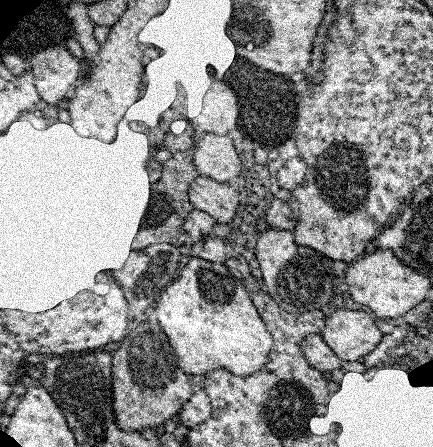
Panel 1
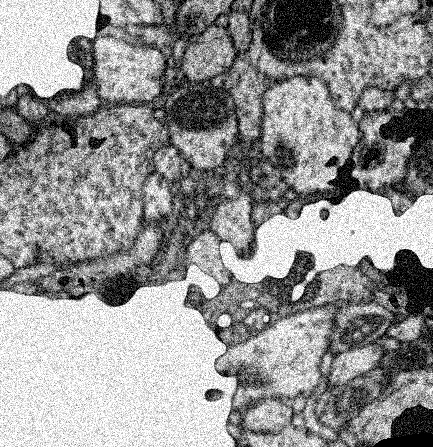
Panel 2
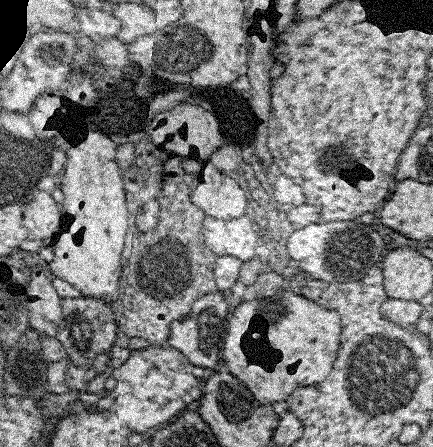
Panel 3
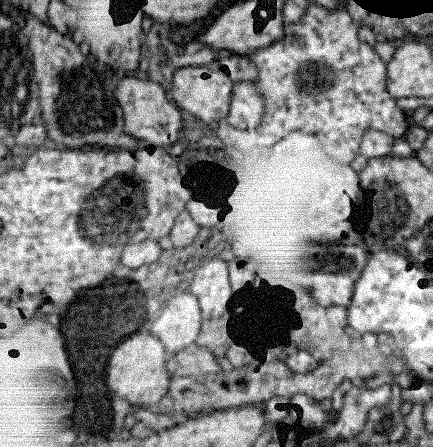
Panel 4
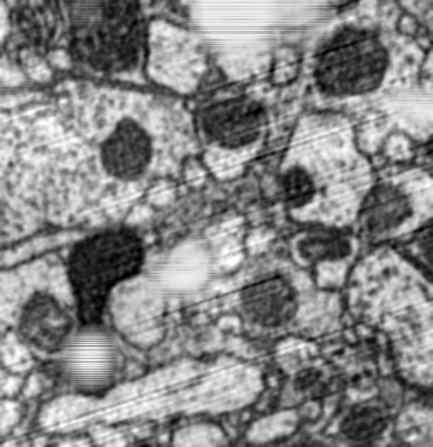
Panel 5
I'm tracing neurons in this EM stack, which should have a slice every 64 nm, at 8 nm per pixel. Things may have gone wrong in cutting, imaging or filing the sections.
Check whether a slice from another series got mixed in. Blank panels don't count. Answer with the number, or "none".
none

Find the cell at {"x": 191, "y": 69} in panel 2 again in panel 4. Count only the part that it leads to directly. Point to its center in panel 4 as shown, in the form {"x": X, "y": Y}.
{"x": 203, "y": 94}

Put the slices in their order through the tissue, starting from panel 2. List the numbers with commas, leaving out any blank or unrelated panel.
2, 3, 5, 1, 4

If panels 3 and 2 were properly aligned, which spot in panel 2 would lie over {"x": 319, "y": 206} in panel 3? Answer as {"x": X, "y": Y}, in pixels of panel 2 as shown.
{"x": 155, "y": 157}

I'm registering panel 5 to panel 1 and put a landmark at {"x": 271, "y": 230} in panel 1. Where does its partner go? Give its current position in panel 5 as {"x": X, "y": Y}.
{"x": 212, "y": 178}

